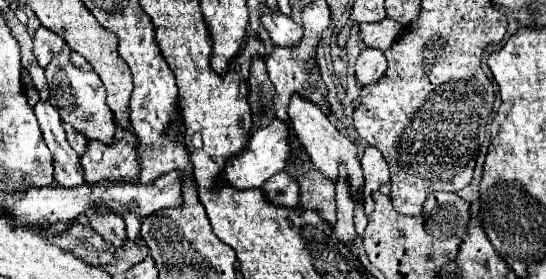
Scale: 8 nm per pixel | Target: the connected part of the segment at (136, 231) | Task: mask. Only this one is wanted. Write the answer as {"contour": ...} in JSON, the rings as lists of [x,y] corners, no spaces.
{"contour":[[[126,210],[126,212],[122,214],[122,220],[124,220],[124,224],[126,224],[126,234],[128,234],[128,238],[130,238],[130,240],[136,240],[136,238],[140,236],[140,218],[136,216],[136,212]]]}

